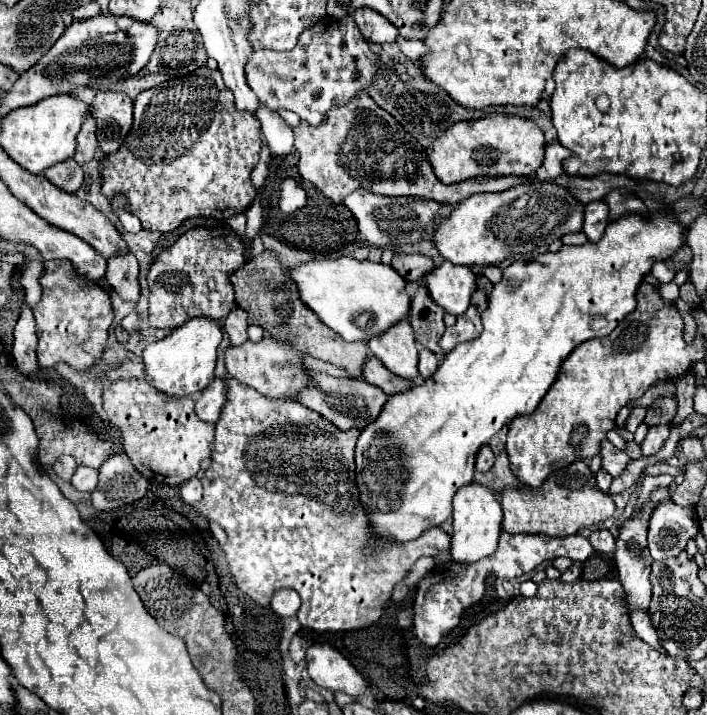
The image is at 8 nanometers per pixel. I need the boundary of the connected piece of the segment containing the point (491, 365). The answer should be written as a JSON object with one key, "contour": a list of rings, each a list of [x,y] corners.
{"contour":[[[661,211],[661,213],[653,215],[653,217],[649,217],[649,223],[645,223],[645,219],[637,219],[637,215],[629,215],[629,219],[617,219],[617,223],[609,223],[609,227],[605,229],[605,235],[597,243],[563,245],[557,253],[547,251],[547,253],[539,255],[541,261],[513,261],[503,271],[503,279],[493,287],[493,293],[489,297],[489,307],[481,315],[481,321],[483,321],[483,333],[481,333],[481,337],[477,337],[477,339],[473,339],[469,343],[461,343],[453,351],[449,351],[445,355],[445,361],[437,367],[437,373],[433,377],[425,379],[423,385],[413,385],[411,389],[389,397],[389,401],[385,403],[381,415],[369,427],[365,427],[361,431],[361,435],[357,439],[357,447],[355,447],[355,465],[357,465],[355,473],[357,473],[359,499],[361,499],[363,509],[367,511],[369,527],[373,529],[371,543],[367,543],[363,547],[363,555],[373,555],[381,545],[409,543],[409,541],[417,539],[424,530],[440,526],[447,521],[451,517],[451,499],[453,499],[455,491],[459,487],[463,487],[463,485],[467,485],[467,483],[473,481],[475,455],[477,455],[479,447],[483,443],[487,443],[493,435],[497,435],[501,431],[501,427],[507,425],[511,419],[515,419],[519,415],[529,415],[529,413],[533,413],[537,409],[539,401],[543,399],[543,395],[547,393],[547,389],[551,387],[551,383],[555,381],[563,357],[567,357],[579,343],[583,343],[587,339],[609,335],[623,321],[623,317],[635,309],[635,305],[637,305],[635,303],[635,293],[637,293],[639,283],[643,281],[643,275],[647,275],[651,271],[651,265],[655,261],[665,261],[667,257],[671,257],[681,247],[681,243],[683,243],[683,229],[675,223],[675,219],[673,219],[671,213]]]}

